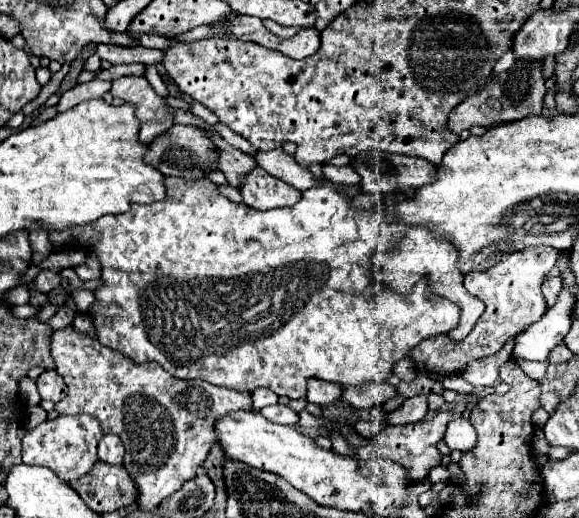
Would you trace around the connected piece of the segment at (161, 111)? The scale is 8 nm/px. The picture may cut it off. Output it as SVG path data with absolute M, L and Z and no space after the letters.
M119 77L113 79L113 97L131 101L137 105L137 117L141 121L139 139L151 143L155 137L167 133L173 127L173 109L167 107L165 99L149 85L145 77Z

